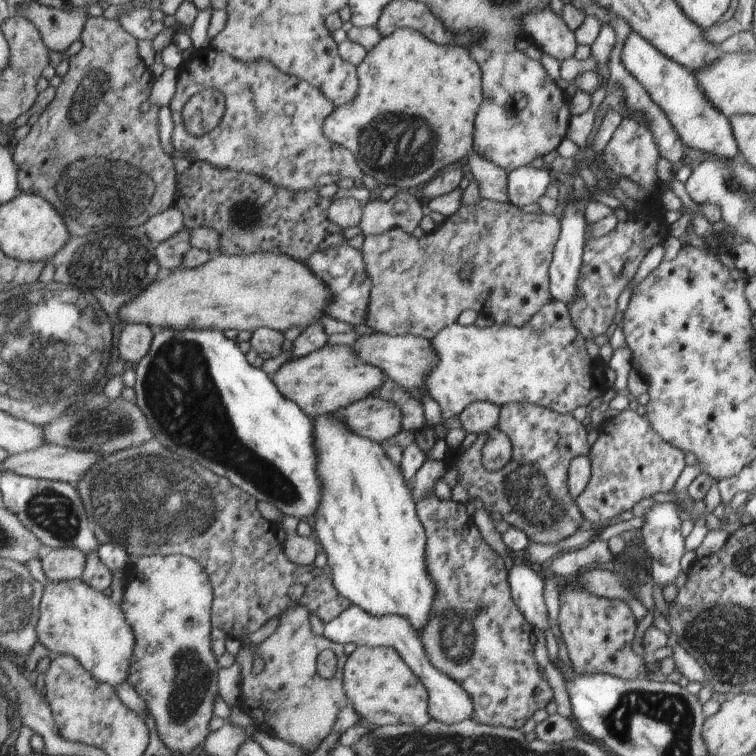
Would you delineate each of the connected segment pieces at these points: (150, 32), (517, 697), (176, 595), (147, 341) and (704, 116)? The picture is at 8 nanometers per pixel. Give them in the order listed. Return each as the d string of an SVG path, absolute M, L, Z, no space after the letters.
M146 5L138 6L119 18L122 25L140 41L154 41L165 27L165 12Z
M434 492L427 493L419 500L419 520L423 520L422 527L427 528L427 564L431 564L431 576L435 576L435 604L447 608L445 616L451 613L451 622L447 622L440 632L442 620L431 620L422 631L418 633L427 660L433 668L453 679L471 699L472 713L470 718L476 723L491 726L504 726L512 729L524 729L525 722L530 720L533 712L544 708L545 704L553 701L553 690L541 678L537 664L533 660L533 646L529 644L529 624L519 612L515 600L509 596L507 586L508 574L505 574L503 560L483 542L479 536L475 523L467 516L463 502L453 499L439 500Z
M167 553L167 554L152 554L151 556L139 557L132 560L133 570L129 574L129 584L125 590L123 590L123 596L121 600L121 608L126 614L126 619L130 622L131 628L134 630L137 636L137 648L134 650L134 660L130 666L130 675L128 681L131 686L136 688L144 701L147 702L147 706L150 709L150 714L156 723L157 732L162 743L165 743L167 748L172 751L188 755L193 749L201 747L203 738L207 736L209 732L209 720L211 720L211 710L213 710L213 700L217 696L217 662L216 658L213 658L211 654L211 640L209 640L209 608L211 608L211 586L209 586L209 580L205 576L205 572L199 568L200 561L197 558L187 556L182 553Z
M129 323L120 334L118 342L118 354L131 364L137 364L151 348L153 342L153 330L150 325L143 323Z
M633 31L624 40L620 59L627 72L641 84L655 106L667 117L685 147L715 154L719 159L743 162L728 118L706 99L693 72L663 56L650 41Z

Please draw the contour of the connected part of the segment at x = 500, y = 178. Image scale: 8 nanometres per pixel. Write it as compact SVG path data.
M471 153L463 167L469 170L476 182L481 199L502 203L506 197L506 172L492 162Z

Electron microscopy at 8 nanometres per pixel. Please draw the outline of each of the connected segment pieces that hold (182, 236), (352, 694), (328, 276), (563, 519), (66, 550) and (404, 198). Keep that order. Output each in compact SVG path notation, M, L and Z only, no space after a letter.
M184 228L169 240L159 243L157 245L156 255L161 268L179 270L183 266L185 254L192 248L191 228Z
M357 647L347 657L342 672L342 687L348 702L366 726L407 723L423 727L431 720L429 691L393 647Z
M343 244L309 255L303 264L332 292L332 301L326 306L325 314L351 326L364 324L370 282L360 250Z
M509 403L500 407L502 410L499 415L499 428L496 430L509 440L512 448L510 461L499 470L487 470L482 461L482 452L483 445L488 443L488 436L478 435L477 442L458 460L458 481L466 488L469 499L479 498L487 512L499 512L507 524L524 532L529 542L557 544L559 540L571 536L579 528L579 524L584 522L584 518L579 514L578 505L573 504L573 500L569 498L566 472L569 461L574 456L589 454L587 434L583 426L571 418L571 413L559 414L529 403Z
M66 546L49 548L41 562L47 579L68 581L82 578L87 559L79 547Z
M397 190L394 197L385 201L379 196L362 206L357 226L363 236L378 235L389 230L411 233L421 220L421 204L413 191Z

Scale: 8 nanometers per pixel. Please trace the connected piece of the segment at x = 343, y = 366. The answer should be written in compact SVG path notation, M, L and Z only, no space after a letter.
M326 345L293 360L285 361L272 380L284 397L301 404L309 416L331 415L347 405L365 399L385 383L382 369L362 361L349 345Z

